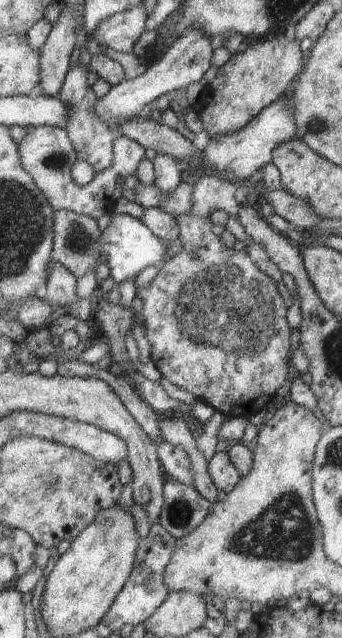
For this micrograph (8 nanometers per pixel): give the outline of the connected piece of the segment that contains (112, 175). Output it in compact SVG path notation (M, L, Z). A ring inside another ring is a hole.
M37 126L33 131L27 132L18 145L18 154L23 169L32 177L35 185L43 192L47 203L54 210L69 210L76 214L83 214L98 220L105 213L113 210L117 200L113 199L113 191L118 185L118 176L127 175L127 169L135 171L137 163L144 154L144 149L137 148L132 143L117 143L115 163L121 167L110 167L108 170L96 173L93 181L88 184L77 185L71 177L72 165L77 161L76 151L73 149L67 132L60 127Z

